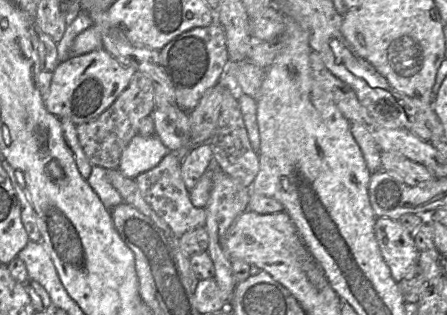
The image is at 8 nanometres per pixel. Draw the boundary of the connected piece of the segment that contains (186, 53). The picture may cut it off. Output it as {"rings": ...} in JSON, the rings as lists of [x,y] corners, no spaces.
{"rings":[[[215,22],[182,33],[160,50],[160,61],[172,81],[176,105],[190,113],[205,93],[225,77],[229,57],[222,26]]]}

